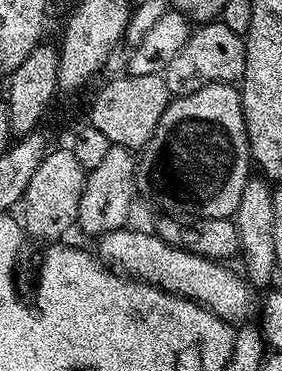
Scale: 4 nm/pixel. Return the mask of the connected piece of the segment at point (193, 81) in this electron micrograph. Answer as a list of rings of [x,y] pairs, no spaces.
[[[219,19],[201,24],[188,36],[186,47],[174,55],[170,67],[163,71],[162,76],[169,94],[172,97],[185,97],[210,83],[239,82],[246,67],[245,44],[245,38],[241,34],[230,31],[230,27],[223,25]]]

